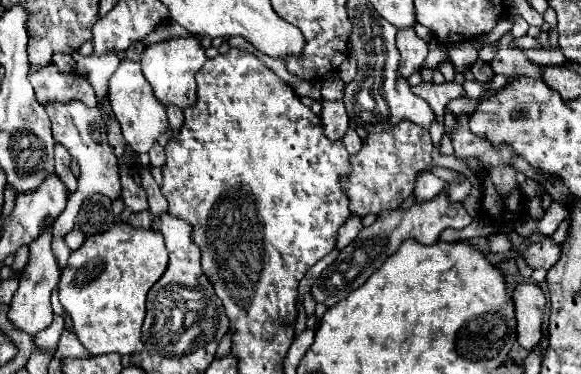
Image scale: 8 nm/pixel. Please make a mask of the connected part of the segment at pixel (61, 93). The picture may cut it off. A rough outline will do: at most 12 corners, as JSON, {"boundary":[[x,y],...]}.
{"boundary":[[55,64],[31,72],[41,104],[81,100],[97,106],[85,76]]}

